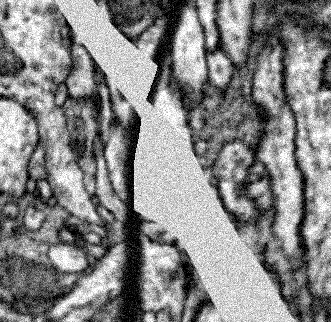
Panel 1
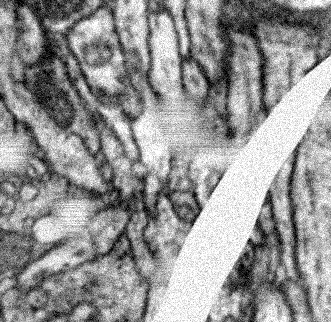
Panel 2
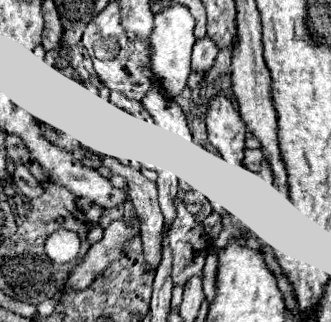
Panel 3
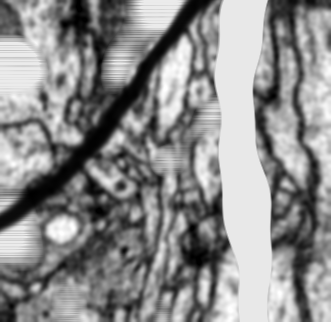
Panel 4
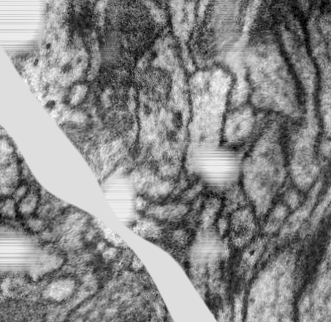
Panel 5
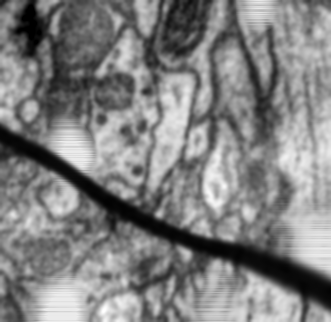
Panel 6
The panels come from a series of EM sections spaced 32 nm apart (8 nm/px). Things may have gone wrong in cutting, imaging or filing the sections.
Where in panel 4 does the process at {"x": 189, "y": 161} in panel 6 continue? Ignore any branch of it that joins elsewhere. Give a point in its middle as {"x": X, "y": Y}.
{"x": 201, "y": 90}

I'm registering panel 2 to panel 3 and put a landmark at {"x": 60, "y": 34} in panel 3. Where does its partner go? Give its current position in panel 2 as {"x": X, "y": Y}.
{"x": 35, "y": 40}

